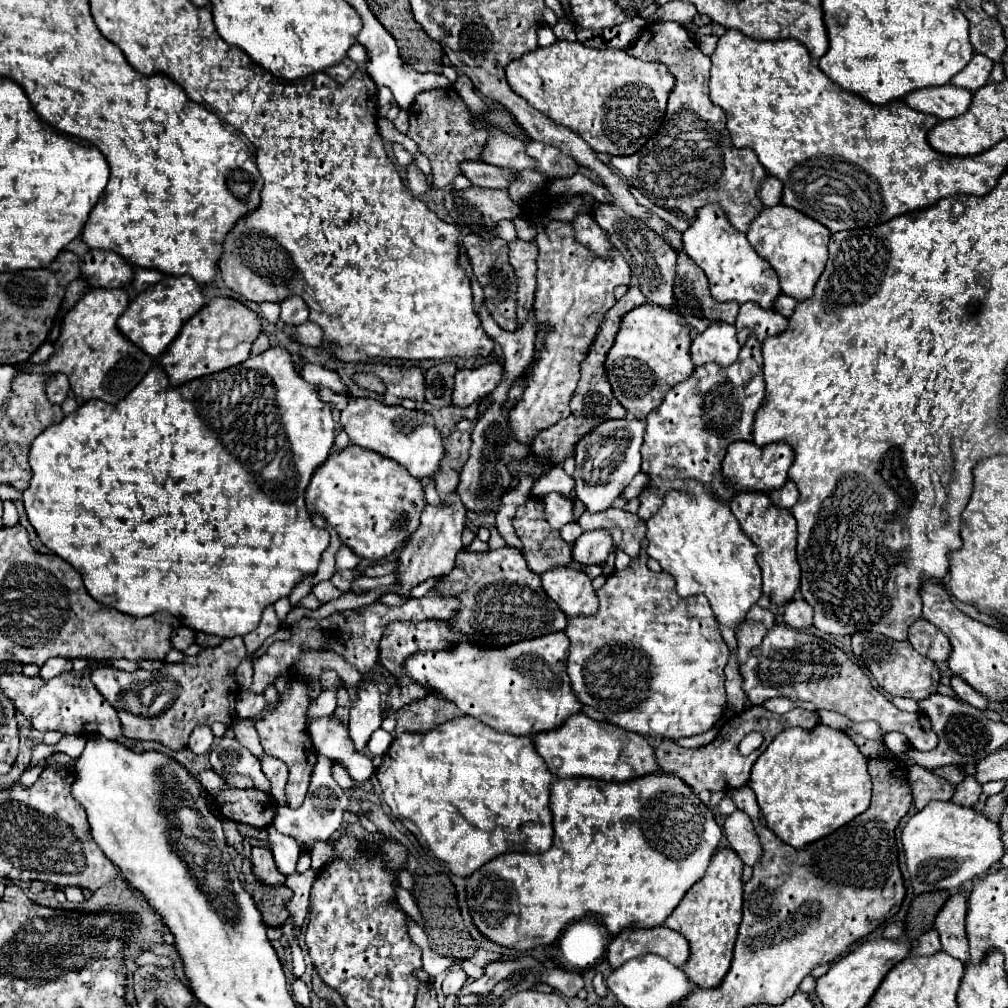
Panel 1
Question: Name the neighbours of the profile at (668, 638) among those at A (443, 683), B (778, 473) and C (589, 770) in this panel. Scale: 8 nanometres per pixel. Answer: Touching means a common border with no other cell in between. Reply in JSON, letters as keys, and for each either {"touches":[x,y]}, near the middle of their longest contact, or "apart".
{"A":{"touches":[566,670]},"B":"apart","C":{"touches":[628,730]}}

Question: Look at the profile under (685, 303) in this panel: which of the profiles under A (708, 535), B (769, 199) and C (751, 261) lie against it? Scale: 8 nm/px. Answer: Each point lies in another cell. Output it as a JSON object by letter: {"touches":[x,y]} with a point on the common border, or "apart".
{"A":"apart","B":"apart","C":{"touches":[707,281]}}

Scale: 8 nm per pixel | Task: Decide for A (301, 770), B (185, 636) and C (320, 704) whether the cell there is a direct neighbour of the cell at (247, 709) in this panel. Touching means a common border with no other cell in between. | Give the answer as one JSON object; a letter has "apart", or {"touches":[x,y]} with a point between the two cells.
{"A":{"touches":[261,715]},"B":"apart","C":"apart"}

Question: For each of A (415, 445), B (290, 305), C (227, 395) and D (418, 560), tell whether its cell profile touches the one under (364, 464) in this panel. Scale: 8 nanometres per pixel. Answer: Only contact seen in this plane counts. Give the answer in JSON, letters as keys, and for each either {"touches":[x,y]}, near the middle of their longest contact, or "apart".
{"A":{"touches":[390,459]},"B":"apart","C":{"touches":[310,480]},"D":{"touches":[415,529]}}

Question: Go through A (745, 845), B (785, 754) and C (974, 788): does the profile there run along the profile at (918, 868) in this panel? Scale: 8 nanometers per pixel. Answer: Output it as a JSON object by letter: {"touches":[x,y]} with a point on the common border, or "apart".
{"A":"apart","B":"apart","C":{"touches":[961,805]}}

